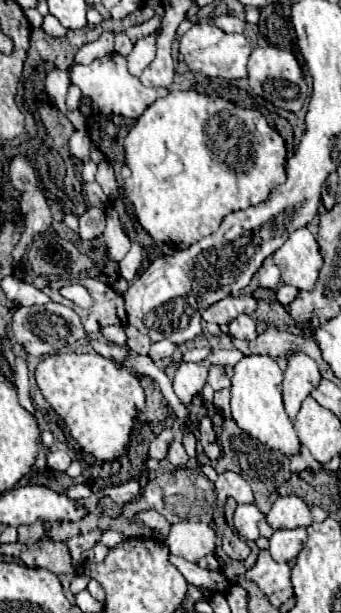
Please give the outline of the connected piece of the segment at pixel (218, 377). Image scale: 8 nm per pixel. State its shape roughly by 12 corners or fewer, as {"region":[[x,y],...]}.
{"region":[[212,372],[208,384],[214,390],[230,388],[224,372]]}

